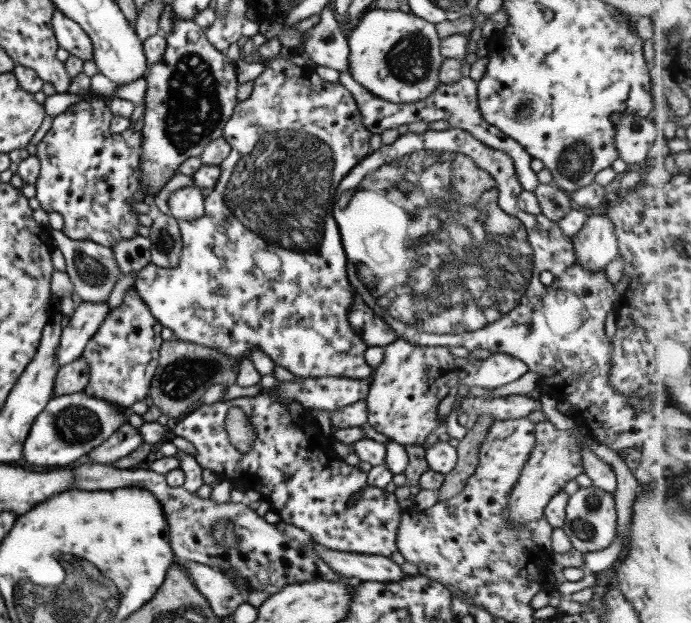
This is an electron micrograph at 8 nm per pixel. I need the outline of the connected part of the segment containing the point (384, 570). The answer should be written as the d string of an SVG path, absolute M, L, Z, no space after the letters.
M313 546L323 563L341 575L369 582L399 582L406 574L389 557L376 554L355 554Z

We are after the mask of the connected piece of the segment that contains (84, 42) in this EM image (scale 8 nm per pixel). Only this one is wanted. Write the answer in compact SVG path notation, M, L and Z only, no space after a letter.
M55 8L51 14L50 23L57 46L66 50L69 55L77 56L82 61L92 60L91 39L73 19Z

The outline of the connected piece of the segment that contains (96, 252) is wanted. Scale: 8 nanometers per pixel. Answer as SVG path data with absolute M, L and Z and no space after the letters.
M50 229L52 248L61 253L65 261L67 275L72 284L72 290L77 292L83 302L99 304L106 302L113 286L120 280L120 269L116 264L113 251L90 241L75 241L66 238L60 231Z

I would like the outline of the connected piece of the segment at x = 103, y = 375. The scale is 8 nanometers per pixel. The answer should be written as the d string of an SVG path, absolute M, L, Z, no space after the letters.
M129 286L119 306L109 310L81 353L80 358L85 360L89 370L87 385L81 390L83 394L103 400L128 416L131 404L147 396L151 376L157 368L158 350L162 344L161 329L133 286Z

